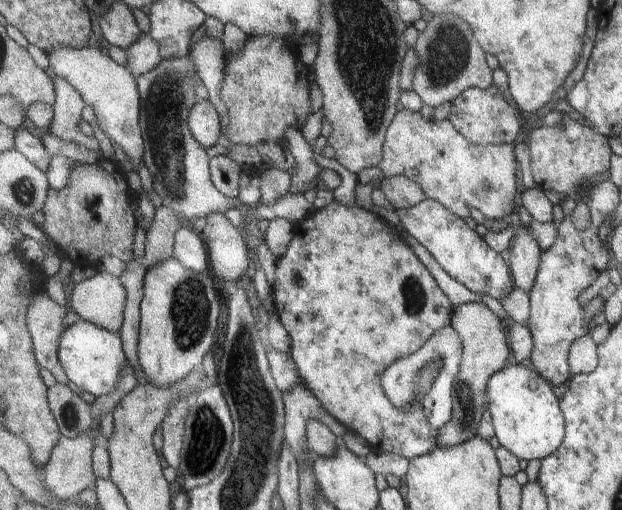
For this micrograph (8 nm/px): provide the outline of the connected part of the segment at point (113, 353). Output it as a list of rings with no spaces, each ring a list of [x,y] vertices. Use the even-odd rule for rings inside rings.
[[[80,319],[60,336],[58,346],[60,346],[58,348],[60,366],[74,385],[91,393],[95,398],[110,394],[119,387],[120,376],[123,375],[124,366],[128,364],[127,354],[124,353],[123,341],[119,334]]]

